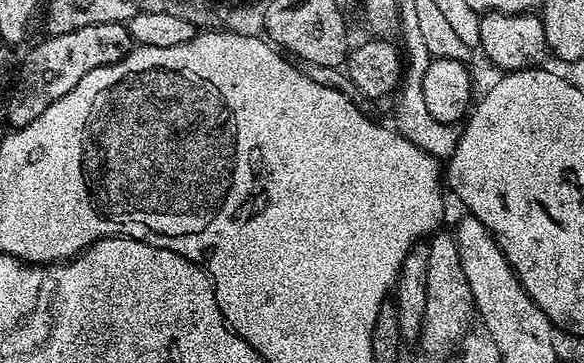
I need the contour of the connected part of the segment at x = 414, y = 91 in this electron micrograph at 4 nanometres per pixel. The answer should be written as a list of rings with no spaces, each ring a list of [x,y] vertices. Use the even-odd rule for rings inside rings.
[[[400,30],[404,60],[405,63],[407,60],[408,66],[406,68],[405,65],[404,73],[395,95],[395,98],[397,98],[394,106],[394,128],[400,137],[416,146],[420,146],[426,153],[432,154],[439,160],[448,160],[452,153],[455,152],[461,133],[455,125],[439,122],[428,112],[424,101],[423,78],[430,65],[431,56],[426,49],[424,40],[422,40],[422,34],[418,32],[416,36],[412,36],[410,32],[412,30]]]

